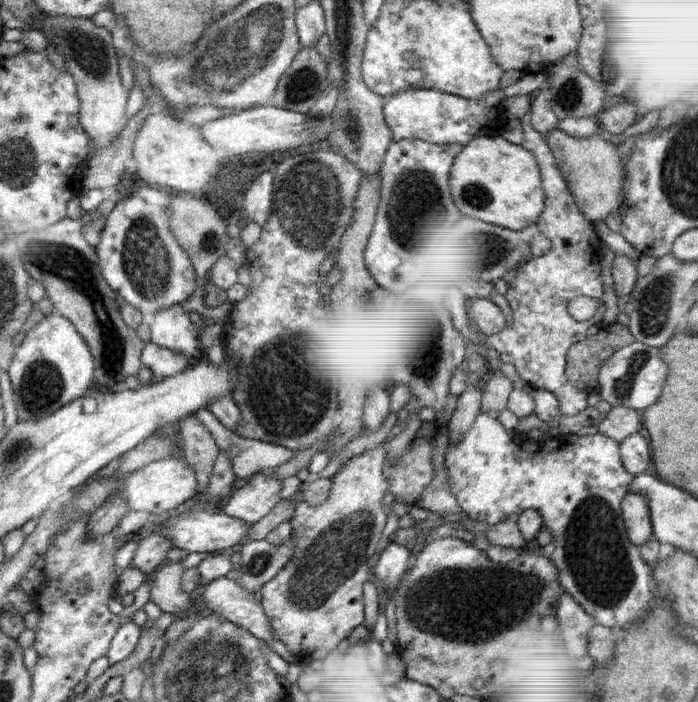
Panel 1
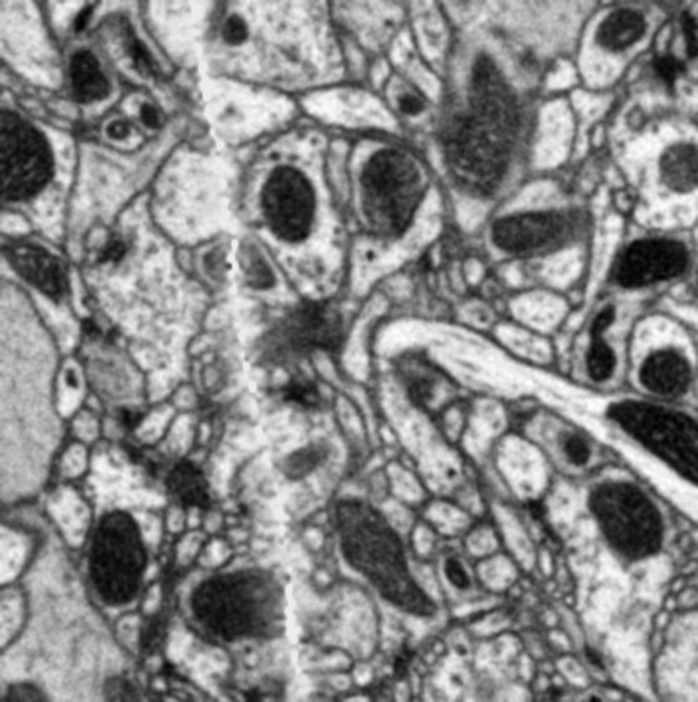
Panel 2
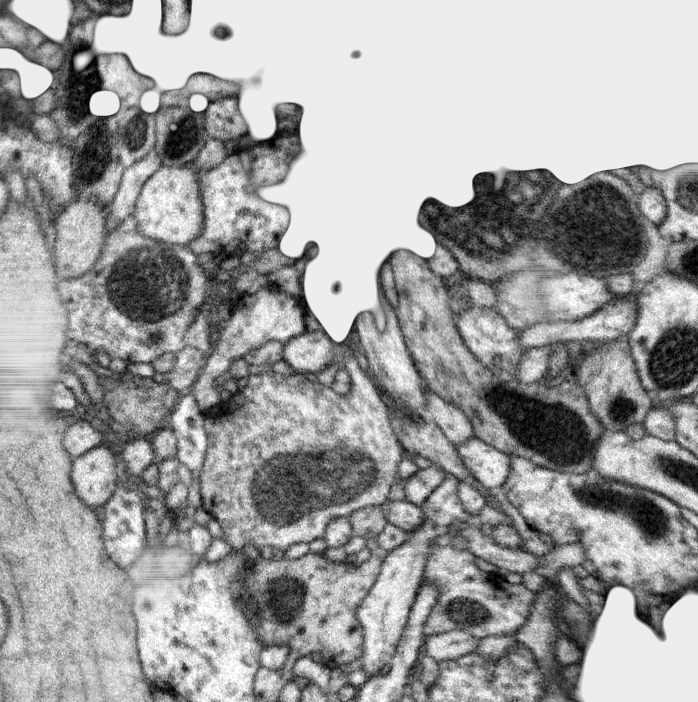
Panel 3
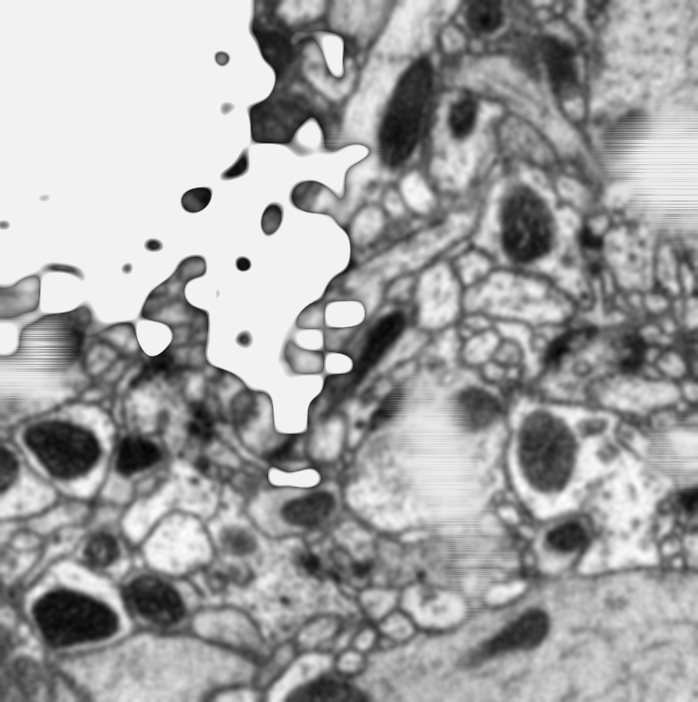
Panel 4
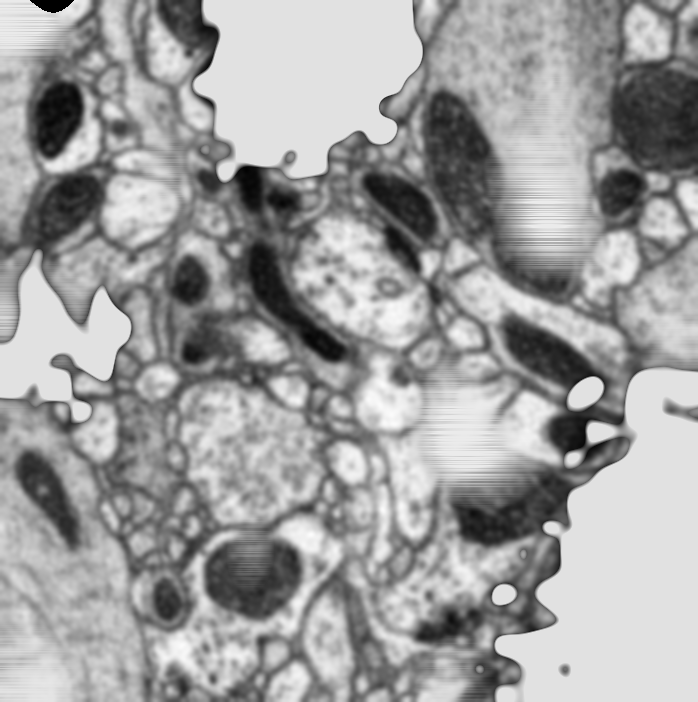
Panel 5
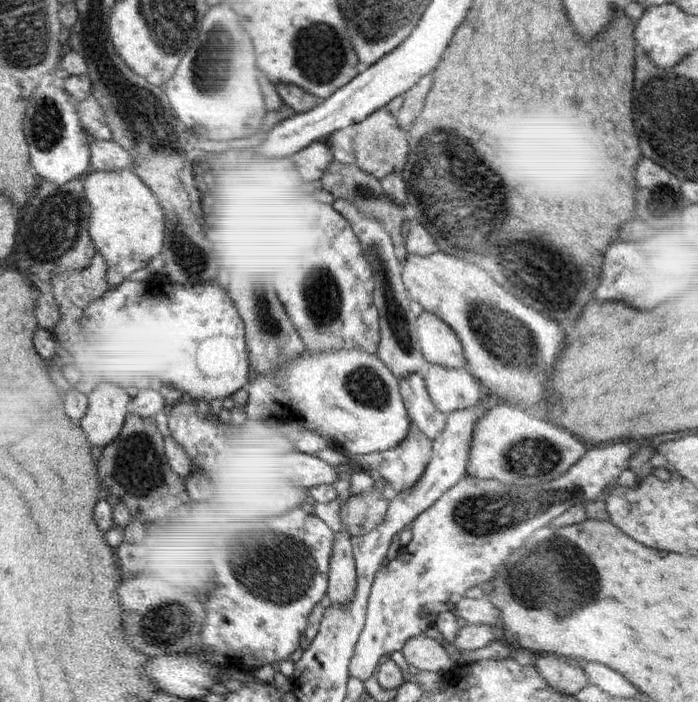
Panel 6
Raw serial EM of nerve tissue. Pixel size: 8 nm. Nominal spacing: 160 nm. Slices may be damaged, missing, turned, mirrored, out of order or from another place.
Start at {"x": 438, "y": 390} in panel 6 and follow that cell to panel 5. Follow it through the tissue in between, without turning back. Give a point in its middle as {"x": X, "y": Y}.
{"x": 477, "y": 367}

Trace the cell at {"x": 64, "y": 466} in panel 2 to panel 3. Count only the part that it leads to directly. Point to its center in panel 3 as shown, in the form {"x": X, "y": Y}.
{"x": 83, "y": 437}

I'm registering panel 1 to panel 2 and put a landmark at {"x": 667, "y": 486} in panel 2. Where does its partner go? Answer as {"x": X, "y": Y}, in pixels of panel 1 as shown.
{"x": 34, "y": 496}

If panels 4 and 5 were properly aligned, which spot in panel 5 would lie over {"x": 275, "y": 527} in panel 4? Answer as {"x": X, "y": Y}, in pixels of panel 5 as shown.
{"x": 184, "y": 296}

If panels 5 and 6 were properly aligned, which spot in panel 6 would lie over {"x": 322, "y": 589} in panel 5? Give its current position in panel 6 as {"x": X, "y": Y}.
{"x": 339, "y": 579}

